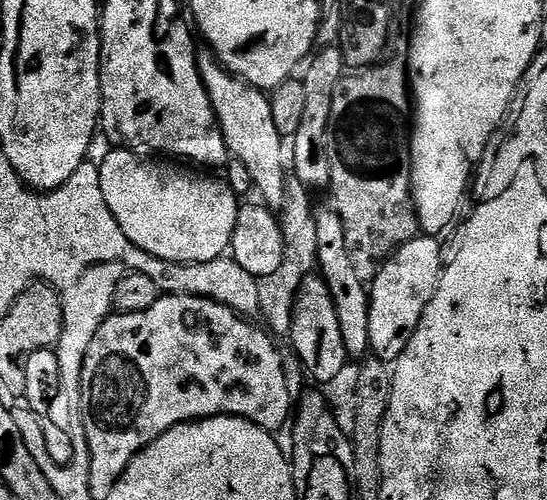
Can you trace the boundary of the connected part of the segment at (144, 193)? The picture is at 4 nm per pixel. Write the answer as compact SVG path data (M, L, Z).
M112 147L109 150L104 157L104 162L99 162L98 165L102 199L106 199L106 207L110 207L114 219L118 219L118 227L122 227L122 235L126 235L126 239L130 239L134 247L163 261L183 265L210 263L229 252L241 202L227 180L220 178L219 181L216 177L203 177L200 174L203 172L200 171L183 173L179 169L181 168L179 164L165 163L160 159L143 161L140 158L143 156L139 152L123 147Z

